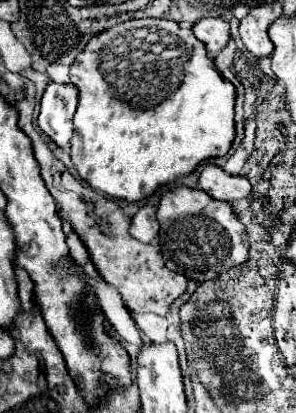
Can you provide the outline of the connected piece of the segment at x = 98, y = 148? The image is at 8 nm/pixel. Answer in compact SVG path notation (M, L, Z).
M154 17L132 19L94 35L88 47L70 65L70 81L78 89L72 87L72 83L48 83L40 101L38 127L62 149L70 147L72 137L70 155L80 179L114 199L146 199L160 185L192 173L200 161L222 157L232 147L236 135L234 85L216 69L206 47L196 39L192 29L184 29L176 21Z

